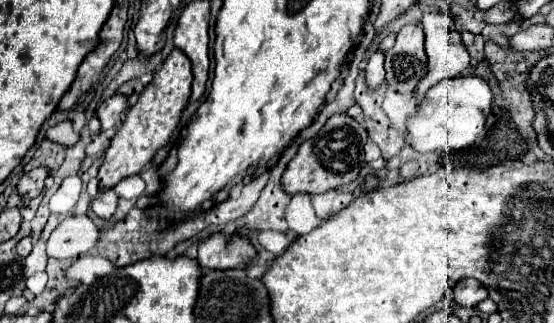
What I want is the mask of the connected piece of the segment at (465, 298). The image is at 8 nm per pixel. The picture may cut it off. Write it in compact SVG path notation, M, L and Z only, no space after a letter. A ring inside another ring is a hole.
M462 279L460 285L454 287L454 299L456 305L460 307L476 307L486 297L488 297L486 287L476 279Z

